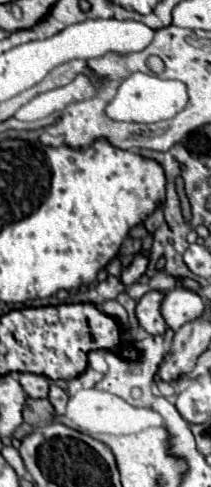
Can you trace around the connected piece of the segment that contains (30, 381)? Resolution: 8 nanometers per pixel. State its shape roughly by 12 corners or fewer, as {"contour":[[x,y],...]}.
{"contour":[[20,374],[30,398],[48,398],[50,380],[40,374]]}

